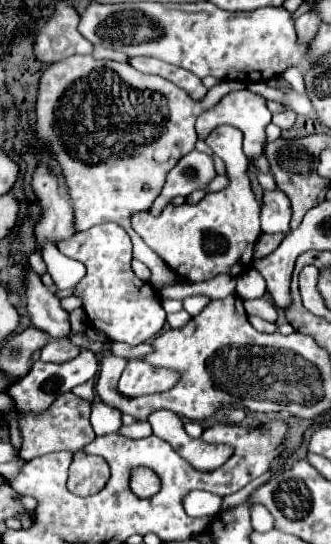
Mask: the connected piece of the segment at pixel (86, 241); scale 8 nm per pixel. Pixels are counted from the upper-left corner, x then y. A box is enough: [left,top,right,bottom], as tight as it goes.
[57,222,165,344]

